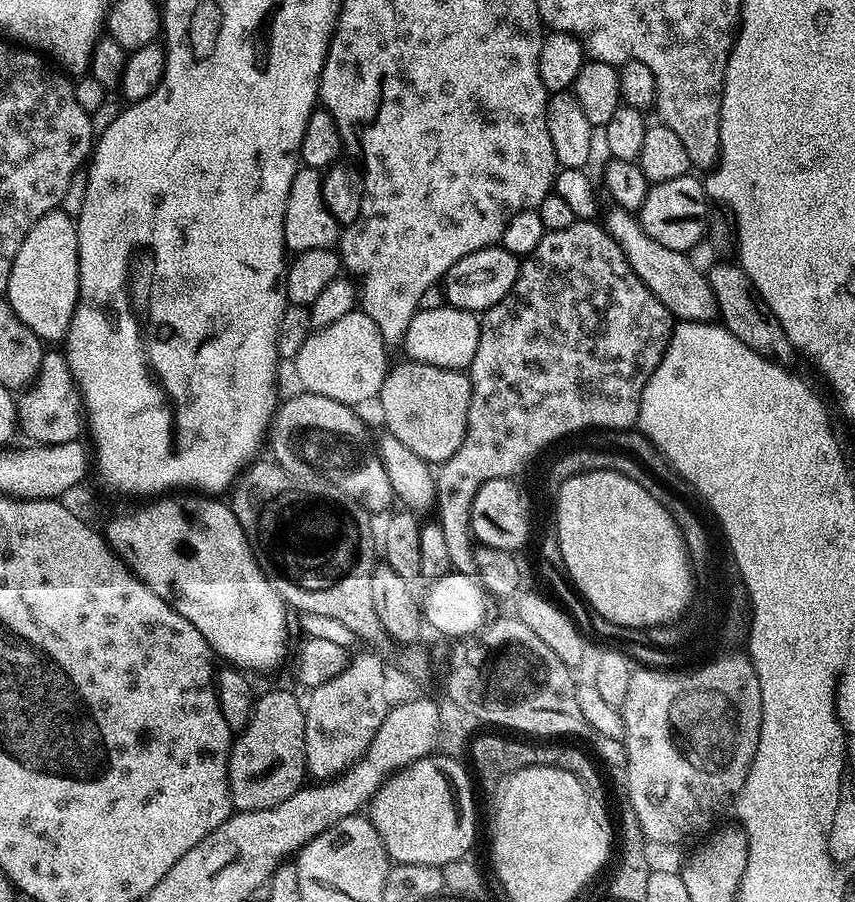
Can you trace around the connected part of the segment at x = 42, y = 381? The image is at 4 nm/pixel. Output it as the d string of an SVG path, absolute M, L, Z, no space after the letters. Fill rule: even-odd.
M45 351L35 380L19 393L16 400L16 419L19 431L24 431L36 446L69 444L71 440L81 439L80 428L82 432L86 420L82 415L80 392L68 370L63 351Z

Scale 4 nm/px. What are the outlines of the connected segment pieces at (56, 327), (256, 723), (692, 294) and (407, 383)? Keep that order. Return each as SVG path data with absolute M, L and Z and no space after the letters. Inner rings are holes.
M62 210L47 212L26 234L14 266L10 270L10 282L6 299L30 330L41 341L63 341L76 309L76 299L80 293L80 255L78 254L78 234L76 220Z
M276 688L264 697L257 699L252 705L252 718L244 731L232 741L232 753L228 763L228 785L232 795L232 806L238 812L254 810L270 810L270 806L278 806L278 802L286 802L300 788L305 787L307 756L304 749L306 738L305 705L292 692L283 692Z
M612 210L606 221L606 227L614 242L626 254L634 274L642 278L642 282L670 310L670 314L680 322L712 322L717 319L716 295L710 286L707 275L696 269L696 264L691 255L670 250L662 246L662 242L654 242L650 234L642 230L639 219L631 212Z
M393 363L380 387L378 405L384 415L387 435L398 438L402 446L414 450L418 458L439 466L462 446L468 425L472 382L469 373L429 364Z

